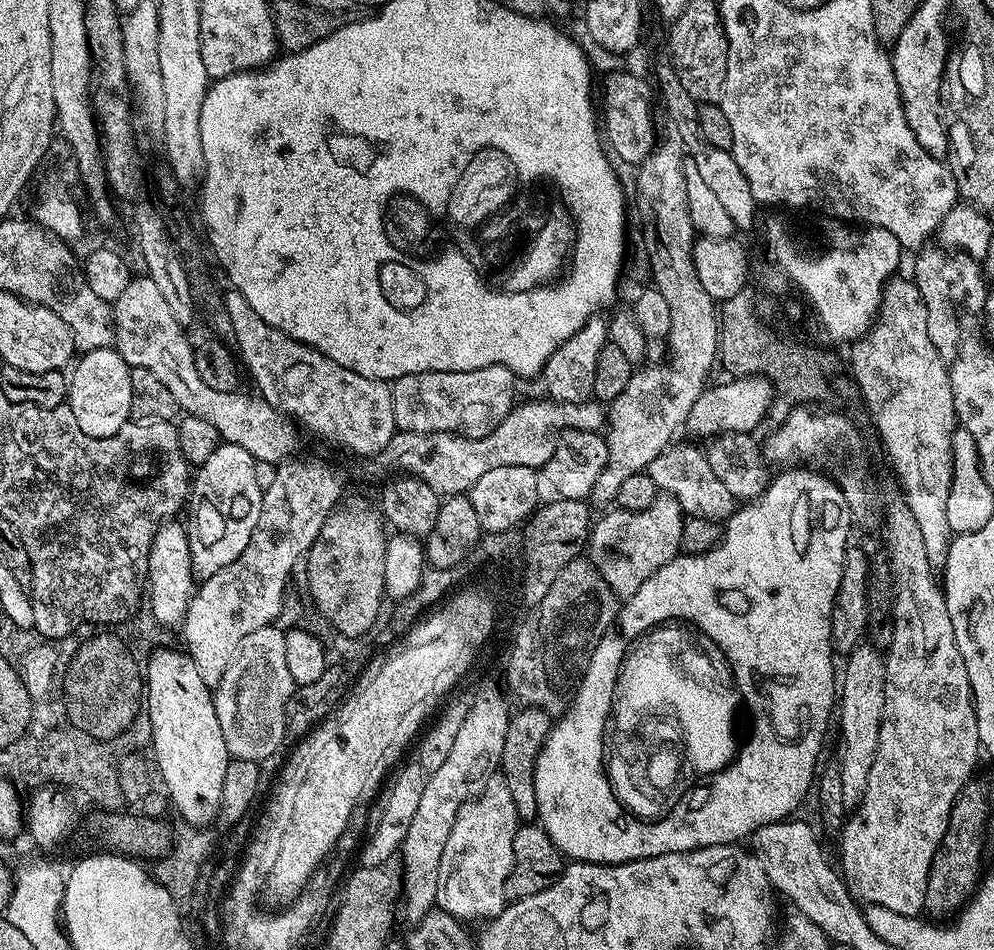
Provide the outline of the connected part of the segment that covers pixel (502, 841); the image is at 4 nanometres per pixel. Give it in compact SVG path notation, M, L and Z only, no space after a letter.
M503 775L493 776L485 782L484 789L478 795L458 810L454 830L450 830L450 838L446 838L446 846L442 849L435 907L461 922L487 922L492 917L499 916L506 907L506 878L510 878L510 866L514 866L514 834L521 823L518 810L514 810L514 798L510 798L510 786L506 786Z

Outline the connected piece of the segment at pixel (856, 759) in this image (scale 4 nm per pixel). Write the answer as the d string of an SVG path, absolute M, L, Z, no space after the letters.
M868 642L861 643L843 661L844 681L838 684L838 720L840 716L840 753L838 759L842 772L843 797L848 806L855 806L866 794L866 782L870 782L870 766L874 766L874 754L878 750L878 734L882 726L882 714L886 702L886 670L884 656Z

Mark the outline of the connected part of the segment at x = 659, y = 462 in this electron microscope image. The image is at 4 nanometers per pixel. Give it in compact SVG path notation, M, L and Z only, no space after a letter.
M673 442L648 464L646 471L650 478L654 478L656 489L675 498L680 503L681 512L688 516L710 518L715 524L723 525L738 510L736 496L730 494L716 477L703 447Z

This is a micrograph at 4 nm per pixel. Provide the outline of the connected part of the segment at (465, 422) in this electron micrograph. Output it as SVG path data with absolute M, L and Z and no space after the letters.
M495 364L465 372L419 372L391 381L394 418L405 432L455 432L482 438L514 407L517 377Z

